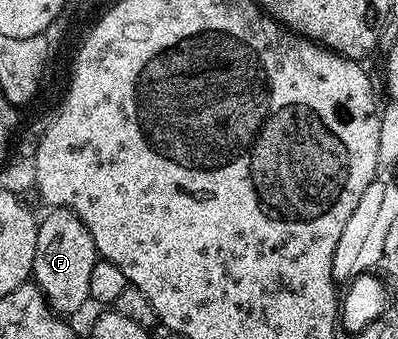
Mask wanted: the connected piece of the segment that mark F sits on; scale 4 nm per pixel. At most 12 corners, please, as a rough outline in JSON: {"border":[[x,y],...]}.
{"border":[[72,209],[38,220],[32,280],[55,313],[78,312],[100,259]]}

